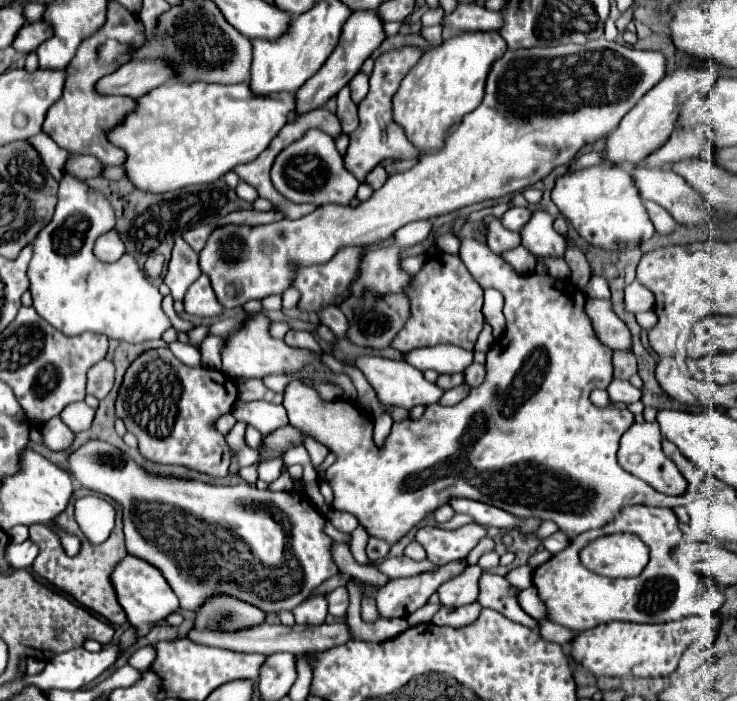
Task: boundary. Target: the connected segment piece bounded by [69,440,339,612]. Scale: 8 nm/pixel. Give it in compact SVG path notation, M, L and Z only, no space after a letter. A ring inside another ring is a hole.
M91 440L73 452L69 456L69 472L81 486L121 504L127 552L159 568L185 610L201 608L209 596L233 596L263 612L293 610L327 576L331 578L339 572L329 558L329 544L333 540L323 532L325 518L299 492L273 496L273 492L261 492L245 482L237 486L211 486L197 480L151 476L119 448L101 440Z

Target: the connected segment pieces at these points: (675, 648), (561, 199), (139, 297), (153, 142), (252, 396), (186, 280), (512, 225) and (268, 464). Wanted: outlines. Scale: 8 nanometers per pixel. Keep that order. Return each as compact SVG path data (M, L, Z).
M711 614L707 620L699 616L687 616L679 622L665 624L633 624L633 622L609 622L589 632L581 632L573 644L573 658L583 664L595 676L639 676L639 678L663 678L675 672L683 652L707 632L709 646L715 642L721 618Z
M599 164L565 172L555 180L551 200L571 222L575 232L579 232L589 244L605 250L635 246L655 234L631 174L615 164Z
M65 172L59 182L55 216L33 242L33 260L27 270L33 308L43 320L67 336L103 332L109 338L129 344L155 340L171 322L161 310L163 296L151 278L147 278L133 256L107 264L93 254L95 240L113 226L115 210L105 194Z
M175 80L175 82L171 82L171 86L163 84L163 86L155 88L153 92L145 94L143 98L137 98L137 102L139 102L137 112L133 112L133 116L127 116L123 126L117 126L117 130L109 132L109 140L113 144L125 148L125 152L127 152L127 162L125 162L127 176L129 176L129 180L137 188L147 190L147 192L173 192L177 188L185 188L185 186L191 186L191 184L209 184L209 182L221 178L225 172L233 170L235 166L251 162L277 136L277 132L293 118L293 110L295 110L295 94L293 92L277 92L275 96L257 96L257 94L251 92L249 82L241 82L241 84L233 84L233 86L223 86L223 84L209 84L209 82L201 82L201 80L199 82L179 82L179 80Z
M249 378L249 380L245 380L245 382L239 386L239 400L243 400L243 402L265 400L265 402L279 404L281 398L283 398L283 394L277 394L277 392L265 388L259 378Z
M177 236L173 254L171 254L171 260L167 266L167 274L163 278L171 290L173 300L183 300L187 288L201 276L197 258L199 258L197 252L193 252L189 248L189 244L185 244L185 240L181 240L181 236Z
M513 206L513 208L509 208L509 210L505 212L505 216L501 218L501 222L503 222L505 228L509 228L509 230L513 230L513 232L519 232L519 230L523 228L525 220L529 220L529 216L531 216L531 212L529 212L527 208L517 208L517 206Z
M267 458L267 460L261 460L259 464L259 478L267 484L271 484L279 474L281 474L281 466L283 462L279 458Z

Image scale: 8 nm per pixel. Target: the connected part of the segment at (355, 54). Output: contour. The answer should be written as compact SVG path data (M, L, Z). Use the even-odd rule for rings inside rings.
M359 10L359 12L353 12L349 16L349 20L345 22L345 26L343 26L341 40L339 40L337 48L333 50L333 54L327 58L327 62L323 64L323 68L309 82L305 82L303 88L299 88L299 92L297 92L297 114L307 112L309 108L323 106L345 84L349 84L351 78L361 70L361 64L373 54L375 48L379 48L379 44L383 40L385 40L385 30L383 30L383 20L379 18L377 10Z

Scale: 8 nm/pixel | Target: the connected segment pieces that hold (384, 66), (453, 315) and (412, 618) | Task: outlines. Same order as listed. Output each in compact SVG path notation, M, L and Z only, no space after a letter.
M405 46L403 50L393 50L393 52L385 52L375 60L375 68L371 74L371 86L369 86L369 94L365 96L365 100L359 104L359 128L349 134L349 148L343 156L343 164L345 168L363 184L367 174L385 158L421 158L421 154L409 144L409 140L405 140L405 134L401 132L401 128L397 128L397 124L393 124L391 118L391 98L397 92L401 80L405 78L405 74L417 64L421 52L417 48Z
M441 252L437 256L429 256L425 266L405 288L405 296L409 298L411 316L405 322L405 328L391 342L391 348L399 350L403 356L415 348L435 344L455 344L465 350L473 350L477 336L483 330L483 290L469 276L459 254Z
M428 602L425 606L421 607L419 610L407 617L409 626L411 627L421 623L430 622L434 614L440 609L441 606L441 603L432 604Z

